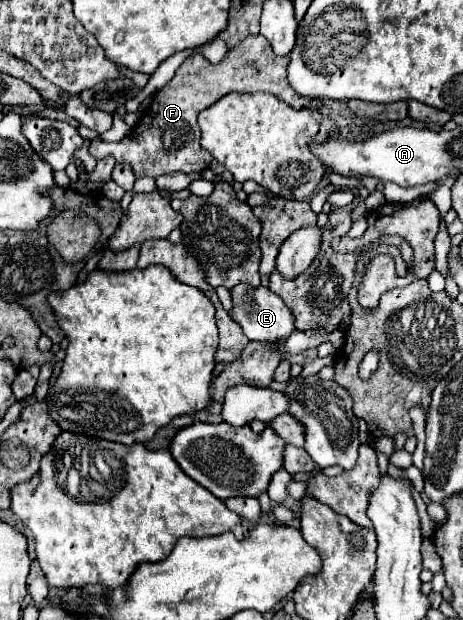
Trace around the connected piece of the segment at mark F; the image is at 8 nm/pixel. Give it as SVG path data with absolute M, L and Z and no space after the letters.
M249 36L239 48L231 50L231 56L225 56L219 64L211 64L201 54L189 56L179 70L175 72L173 80L163 86L151 100L151 106L143 112L137 126L125 136L121 142L103 142L91 140L89 154L97 160L113 156L117 164L131 166L137 178L149 176L157 178L161 174L197 174L203 172L211 164L211 156L205 148L201 148L199 140L187 140L187 130L197 130L197 114L217 100L227 96L229 92L267 92L277 96L279 100L287 102L293 108L309 108L315 106L313 100L299 96L289 80L287 80L287 64L289 56L275 56L271 44L261 36Z

